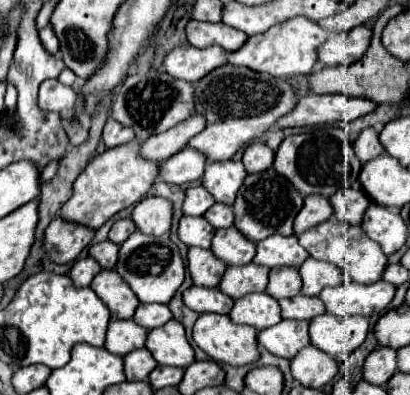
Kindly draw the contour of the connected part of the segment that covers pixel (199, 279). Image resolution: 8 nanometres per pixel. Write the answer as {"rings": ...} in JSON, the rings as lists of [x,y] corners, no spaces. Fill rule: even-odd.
{"rings":[[[190,248],[188,250],[188,270],[196,286],[214,288],[220,284],[226,264],[214,256],[212,250]]]}

